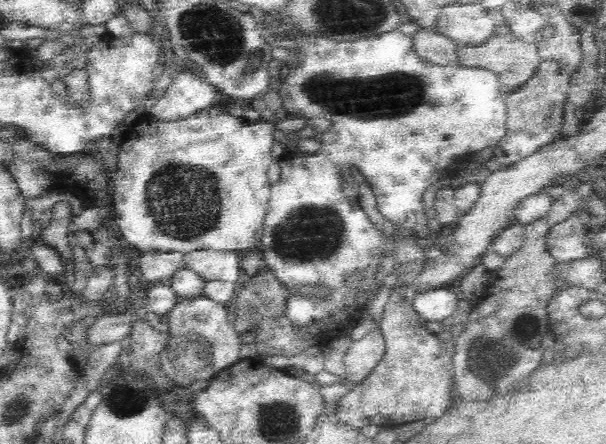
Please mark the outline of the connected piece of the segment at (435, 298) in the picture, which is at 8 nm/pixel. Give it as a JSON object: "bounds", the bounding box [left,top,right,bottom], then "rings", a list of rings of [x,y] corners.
{"bounds":[413,287,458,321],"rings":[[[453,287],[429,289],[417,293],[413,307],[420,317],[430,321],[441,321],[454,312],[458,300],[457,291]]]}

